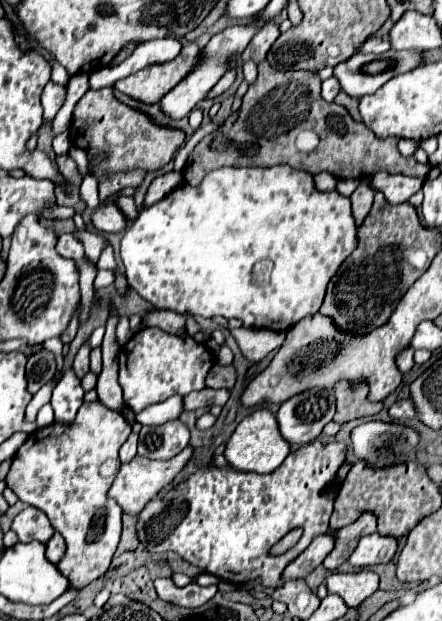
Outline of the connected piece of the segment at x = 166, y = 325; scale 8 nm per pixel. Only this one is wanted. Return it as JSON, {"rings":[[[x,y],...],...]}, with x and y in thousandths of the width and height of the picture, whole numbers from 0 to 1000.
{"rings":[[[348,499],[324,510],[321,520],[330,527],[360,527],[382,538],[403,541],[419,528],[419,510],[394,501]]]}

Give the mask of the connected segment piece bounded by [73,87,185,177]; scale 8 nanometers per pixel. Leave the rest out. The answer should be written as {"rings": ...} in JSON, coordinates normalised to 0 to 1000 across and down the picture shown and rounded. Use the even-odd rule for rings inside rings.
{"rings":[[[251,140],[201,143],[174,166],[165,188],[174,192],[174,233],[192,240],[201,250],[224,243],[247,246],[247,256],[215,269],[210,275],[215,285],[233,279],[265,279],[265,275],[296,275],[296,272],[355,275],[387,259],[387,253],[419,227],[414,211],[360,205],[333,185],[269,166]]]}

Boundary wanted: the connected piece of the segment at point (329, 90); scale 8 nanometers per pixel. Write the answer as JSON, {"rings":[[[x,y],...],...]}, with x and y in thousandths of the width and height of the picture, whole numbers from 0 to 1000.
{"rings":[[[758,124],[731,130],[731,156],[735,156],[740,163],[753,163],[767,147],[771,147],[771,143],[767,143],[767,130],[758,130]]]}

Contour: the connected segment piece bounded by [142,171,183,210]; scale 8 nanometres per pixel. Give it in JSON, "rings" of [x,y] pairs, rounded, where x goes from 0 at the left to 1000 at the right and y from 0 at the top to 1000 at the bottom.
{"rings":[[[387,275],[355,285],[337,300],[337,316],[328,317],[321,338],[378,316],[414,293],[412,277]]]}

